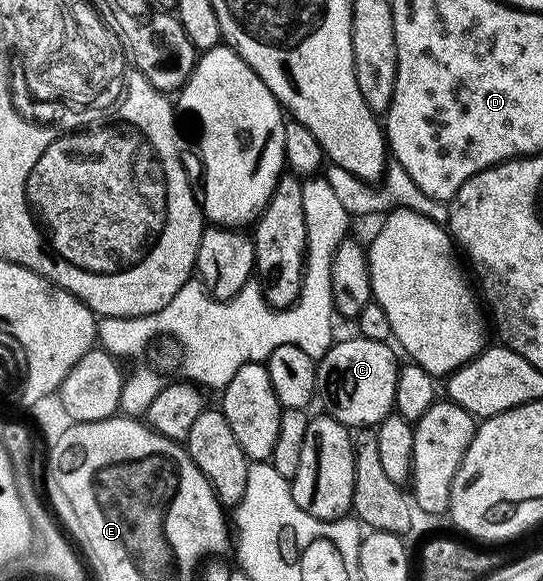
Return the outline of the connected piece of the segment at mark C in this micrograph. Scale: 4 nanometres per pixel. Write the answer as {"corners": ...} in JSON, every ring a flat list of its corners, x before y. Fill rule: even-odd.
{"corners":[[352,335,346,341,334,340,329,349,317,361,317,397,325,404,324,412,339,423,348,425,350,430,360,431,376,427,395,409,395,383,399,362,393,354,394,346,384,341]]}

